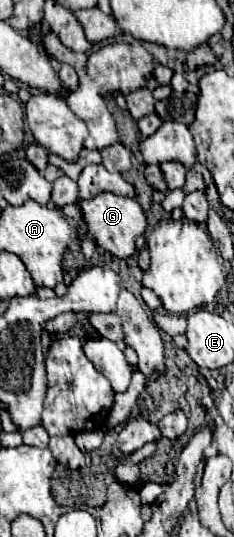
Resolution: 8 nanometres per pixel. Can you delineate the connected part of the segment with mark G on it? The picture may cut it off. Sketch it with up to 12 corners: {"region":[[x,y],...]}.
{"region":[[103,192],[79,200],[97,246],[135,254],[147,226],[135,198]]}

